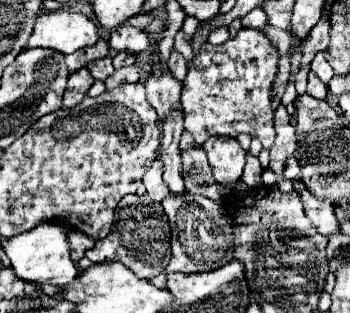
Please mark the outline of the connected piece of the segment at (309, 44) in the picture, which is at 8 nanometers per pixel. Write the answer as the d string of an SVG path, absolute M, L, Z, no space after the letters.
M319 20L317 26L309 32L309 36L303 40L303 58L301 58L301 66L295 78L295 86L297 92L303 94L305 92L305 84L307 84L307 70L309 64L313 62L313 56L317 52L323 52L329 44L329 22L327 20Z

